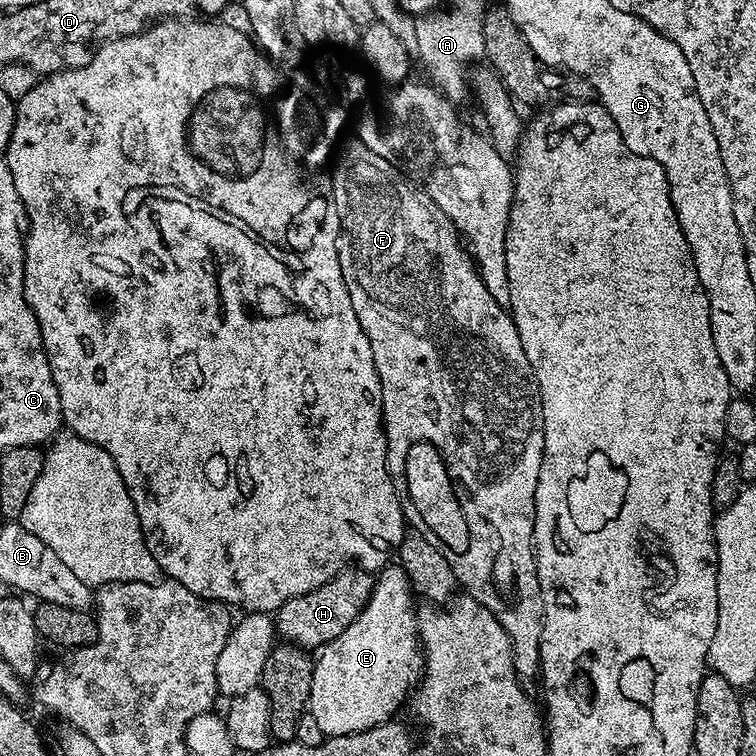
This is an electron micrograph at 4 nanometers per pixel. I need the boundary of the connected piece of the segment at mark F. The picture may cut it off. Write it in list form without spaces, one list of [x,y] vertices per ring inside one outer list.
[[[352,138],[352,141],[345,146],[340,152],[340,157],[336,160],[336,169],[331,169],[332,177],[332,201],[338,210],[338,218],[340,219],[340,265],[342,266],[342,278],[346,282],[346,290],[350,290],[350,306],[354,306],[354,314],[358,314],[358,322],[362,322],[362,330],[366,330],[366,338],[370,338],[370,350],[374,350],[374,366],[378,370],[378,378],[382,386],[382,410],[384,411],[384,437],[388,443],[388,473],[392,476],[394,482],[394,490],[400,499],[400,505],[404,511],[405,521],[409,525],[412,524],[419,535],[426,538],[426,542],[430,542],[430,546],[434,546],[434,550],[438,550],[438,554],[442,554],[442,558],[446,558],[446,562],[450,562],[450,570],[454,570],[456,575],[457,585],[467,595],[486,610],[490,610],[496,615],[496,621],[502,626],[502,630],[506,630],[506,634],[512,643],[512,653],[514,654],[514,670],[521,681],[529,682],[528,680],[536,680],[540,675],[540,639],[542,638],[542,626],[544,625],[544,603],[542,602],[542,590],[538,582],[538,570],[536,569],[536,545],[532,539],[534,534],[534,522],[536,521],[536,491],[538,490],[538,470],[542,466],[542,458],[544,457],[544,423],[542,422],[542,402],[540,401],[540,391],[538,390],[538,382],[534,370],[530,366],[530,358],[526,358],[526,350],[522,350],[522,338],[518,334],[518,330],[512,321],[511,311],[505,305],[499,304],[498,301],[490,294],[490,290],[486,290],[486,286],[482,286],[482,278],[478,274],[476,264],[472,261],[468,254],[467,247],[462,243],[462,237],[456,231],[455,226],[450,222],[450,218],[446,218],[446,214],[442,214],[442,210],[438,210],[438,206],[434,206],[434,202],[422,191],[409,177],[405,176],[396,165],[390,163],[386,158],[382,158],[378,154],[374,154],[374,150],[370,150],[370,146],[360,143],[359,139]]]

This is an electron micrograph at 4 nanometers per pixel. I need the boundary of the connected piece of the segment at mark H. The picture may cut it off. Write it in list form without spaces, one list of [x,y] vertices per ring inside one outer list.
[[[355,566],[345,568],[333,580],[318,586],[318,590],[310,590],[310,594],[290,598],[290,602],[283,604],[274,614],[275,635],[297,648],[323,648],[334,638],[338,638],[338,634],[342,634],[342,630],[346,630],[346,626],[350,626],[354,618],[358,618],[358,614],[362,614],[372,593],[373,583],[373,573]]]

